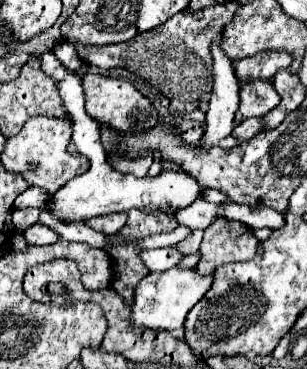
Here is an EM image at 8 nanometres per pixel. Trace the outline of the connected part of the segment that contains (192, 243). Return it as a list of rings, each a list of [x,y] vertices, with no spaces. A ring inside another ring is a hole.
[[[191,231],[191,233],[189,233],[181,243],[177,243],[175,247],[177,247],[183,255],[191,255],[191,253],[197,253],[197,251],[199,251],[201,239],[203,239],[203,231]]]

